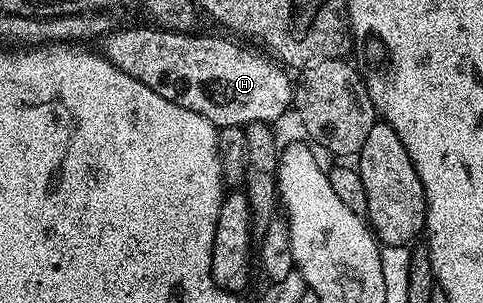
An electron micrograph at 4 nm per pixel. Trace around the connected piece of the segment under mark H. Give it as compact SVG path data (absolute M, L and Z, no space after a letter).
M148 27L152 29L120 29L113 28L112 32L103 38L102 56L110 63L114 63L114 67L118 67L122 71L126 71L126 75L130 75L134 79L138 79L138 83L146 83L146 87L150 87L150 91L162 95L162 99L166 99L170 103L178 103L178 107L186 107L186 111L194 111L198 115L202 115L206 119L210 119L210 123L217 127L223 125L240 125L239 127L247 127L250 125L258 125L261 123L276 123L276 120L283 115L294 101L294 81L287 77L285 66L277 63L271 56L265 55L263 52L255 53L247 44L235 45L227 36L224 37L192 37L191 32L177 31L174 29L166 29L163 27Z

